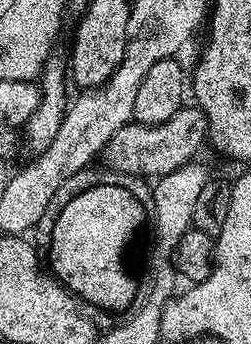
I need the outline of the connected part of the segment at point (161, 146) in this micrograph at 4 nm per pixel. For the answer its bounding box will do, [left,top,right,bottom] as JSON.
[103,104,209,179]

